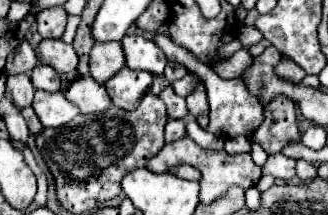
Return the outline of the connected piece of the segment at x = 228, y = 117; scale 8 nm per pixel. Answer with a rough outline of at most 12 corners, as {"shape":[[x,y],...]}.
{"shape":[[165,34],[151,40],[169,60],[205,82],[207,132],[249,136],[263,124],[263,106],[241,78],[221,78]]}

